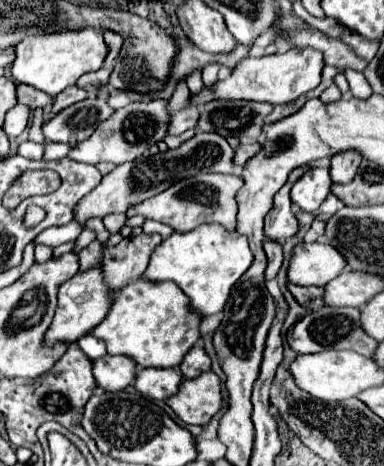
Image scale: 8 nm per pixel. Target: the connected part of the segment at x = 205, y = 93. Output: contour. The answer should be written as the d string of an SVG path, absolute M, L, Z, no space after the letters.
M289 49L287 53L275 53L267 57L245 57L241 59L227 79L217 81L213 87L203 87L197 95L189 97L189 103L199 107L215 99L245 99L245 101L265 101L271 105L285 105L315 89L321 81L323 53L317 49Z

